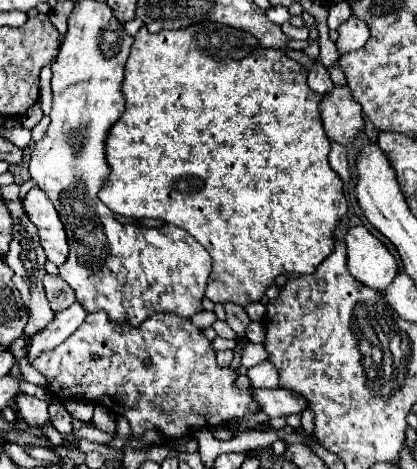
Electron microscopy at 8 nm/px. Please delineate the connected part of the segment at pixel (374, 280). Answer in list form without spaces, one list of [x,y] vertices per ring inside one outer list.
[[[365,226],[351,228],[345,236],[345,244],[349,246],[347,268],[351,276],[377,292],[385,292],[399,274],[399,264],[385,244]]]

